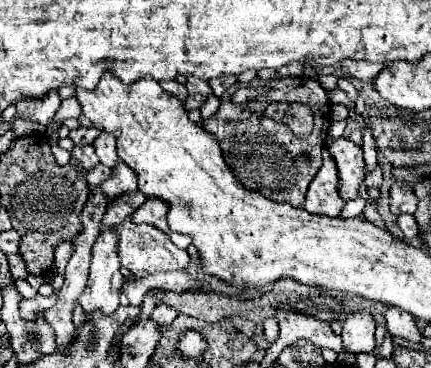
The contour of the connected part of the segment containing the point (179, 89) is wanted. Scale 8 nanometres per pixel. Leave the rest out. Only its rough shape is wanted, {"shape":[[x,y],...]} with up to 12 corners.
{"shape":[[178,80],[162,82],[162,88],[186,102],[186,86]]}

